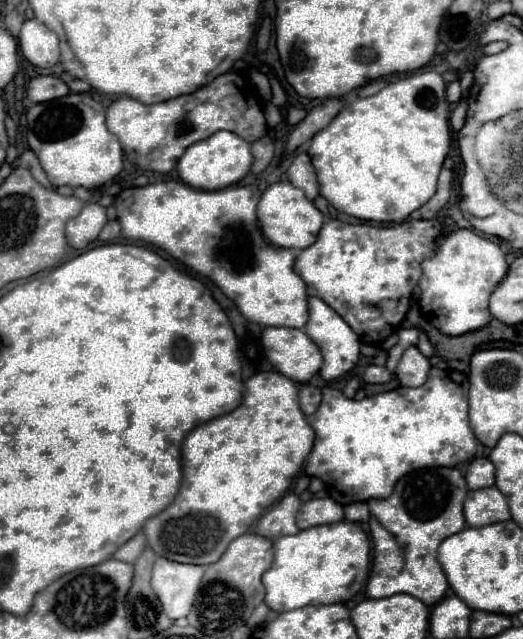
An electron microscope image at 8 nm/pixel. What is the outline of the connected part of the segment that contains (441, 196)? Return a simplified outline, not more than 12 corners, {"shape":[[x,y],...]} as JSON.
{"shape":[[451,170],[439,174],[435,196],[413,218],[435,218],[451,192]]}

